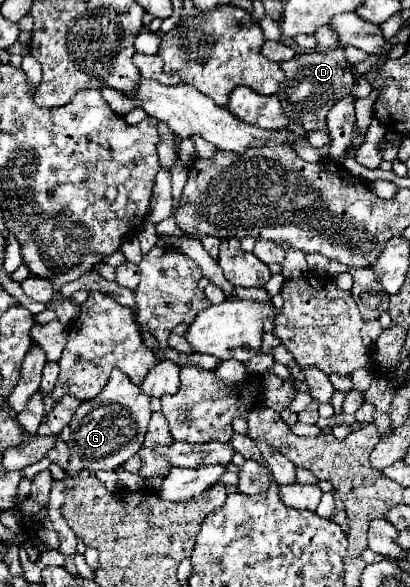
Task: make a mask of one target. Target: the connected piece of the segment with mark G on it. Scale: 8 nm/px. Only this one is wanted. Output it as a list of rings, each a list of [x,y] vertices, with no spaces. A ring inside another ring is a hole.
[[[114,368],[104,392],[92,400],[82,402],[70,420],[70,464],[66,476],[74,476],[80,470],[96,472],[116,470],[118,466],[122,466],[140,450],[150,416],[150,396],[142,394],[142,390],[136,388],[124,372]]]

